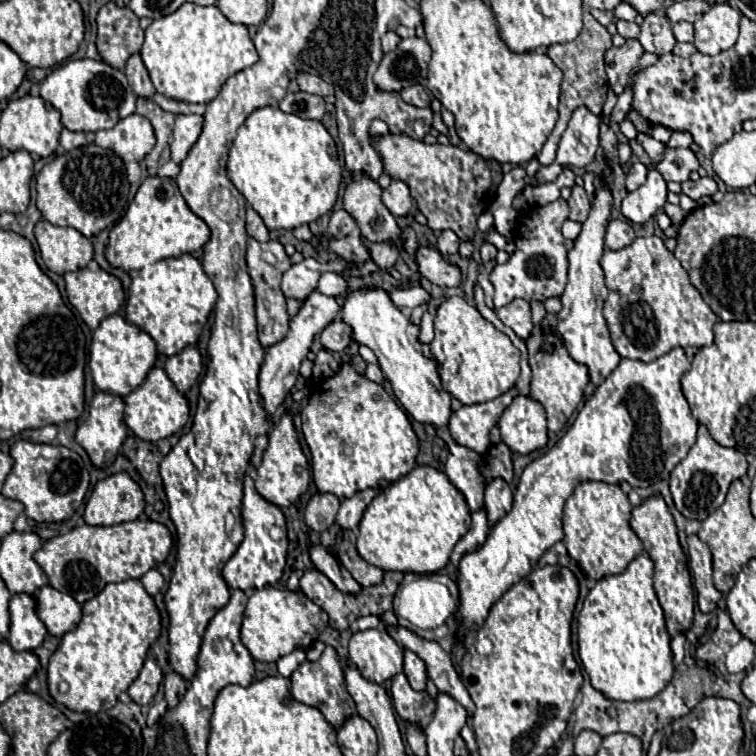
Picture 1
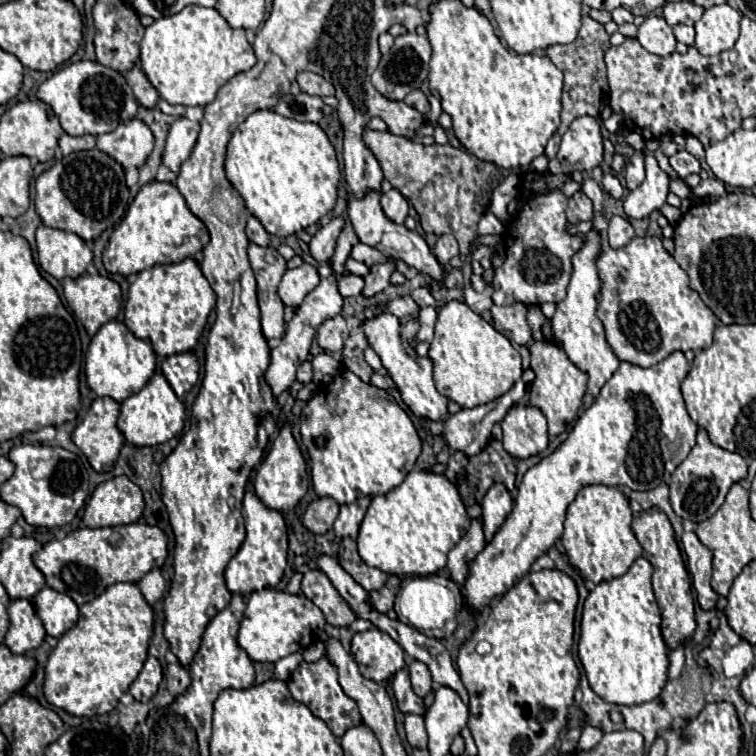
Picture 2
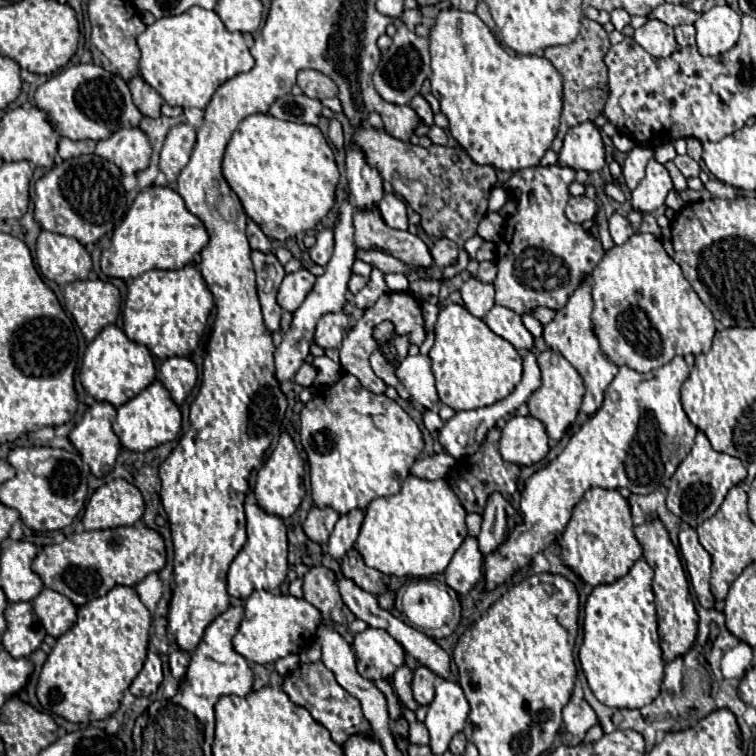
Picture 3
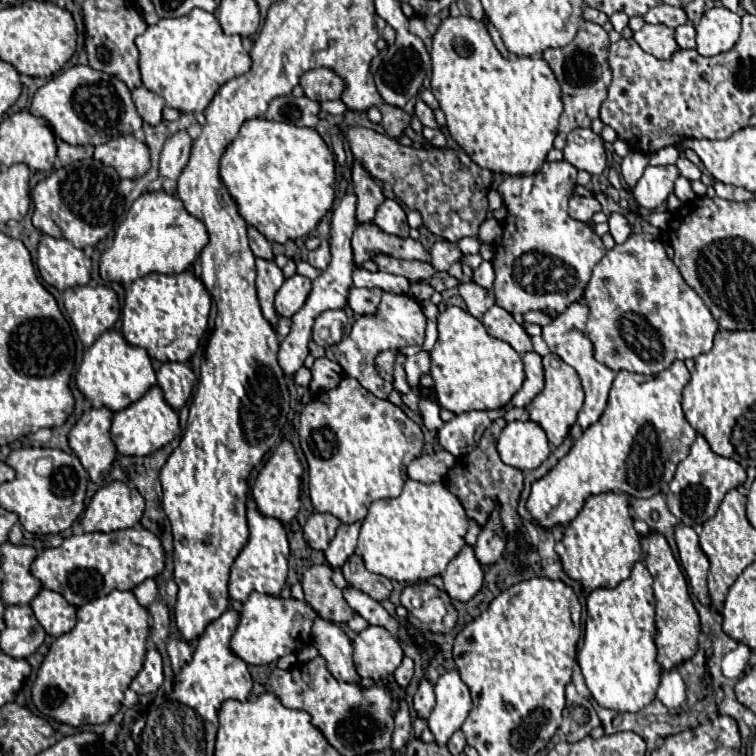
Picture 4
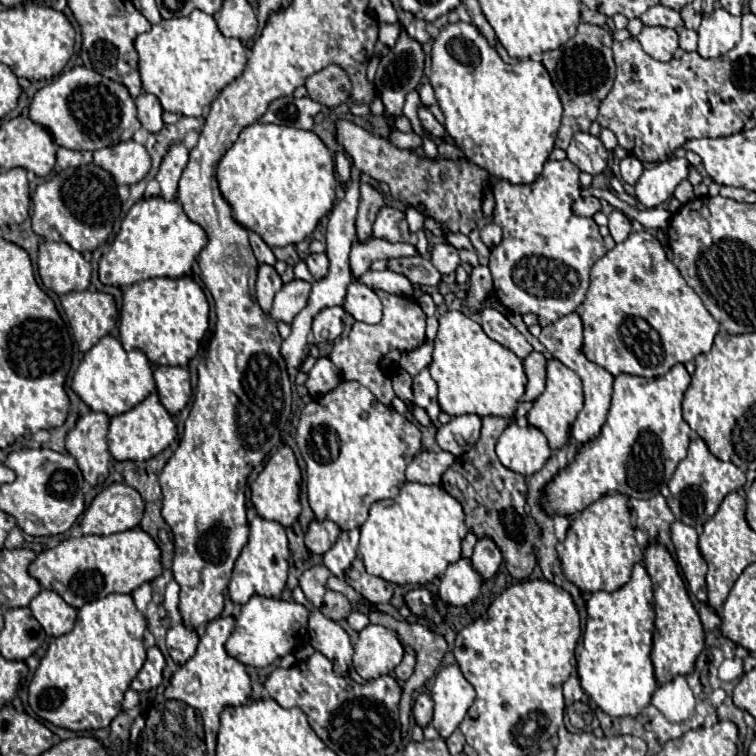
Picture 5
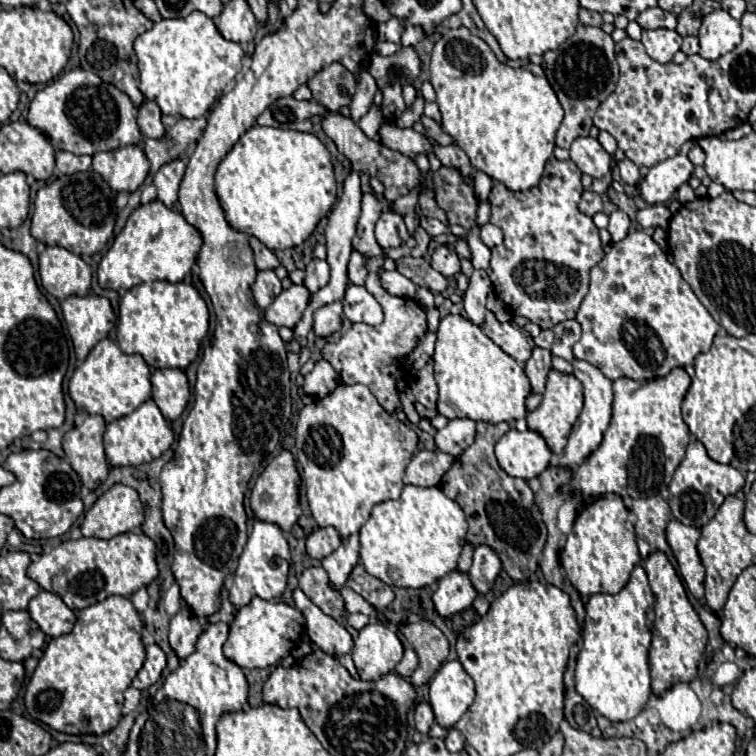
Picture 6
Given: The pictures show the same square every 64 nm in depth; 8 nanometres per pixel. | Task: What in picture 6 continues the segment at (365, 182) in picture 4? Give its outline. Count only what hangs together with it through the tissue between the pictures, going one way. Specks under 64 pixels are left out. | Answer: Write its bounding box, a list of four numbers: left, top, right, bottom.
[322,194,426,414]

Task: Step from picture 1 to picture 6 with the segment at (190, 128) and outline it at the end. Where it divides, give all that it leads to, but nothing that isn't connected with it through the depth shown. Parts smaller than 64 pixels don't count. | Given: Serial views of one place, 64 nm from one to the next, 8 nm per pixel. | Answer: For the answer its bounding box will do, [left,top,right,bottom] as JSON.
[154,160,186,208]

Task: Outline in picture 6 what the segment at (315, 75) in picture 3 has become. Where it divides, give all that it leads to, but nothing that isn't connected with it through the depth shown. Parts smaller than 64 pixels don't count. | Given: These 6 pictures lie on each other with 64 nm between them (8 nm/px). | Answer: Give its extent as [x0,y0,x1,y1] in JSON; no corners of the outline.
[308,62,356,112]

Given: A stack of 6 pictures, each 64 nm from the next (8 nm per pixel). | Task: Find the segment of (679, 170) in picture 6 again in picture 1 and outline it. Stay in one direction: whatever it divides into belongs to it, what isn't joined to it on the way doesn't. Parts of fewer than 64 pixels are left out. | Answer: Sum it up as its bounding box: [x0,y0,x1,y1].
[622,162,666,224]

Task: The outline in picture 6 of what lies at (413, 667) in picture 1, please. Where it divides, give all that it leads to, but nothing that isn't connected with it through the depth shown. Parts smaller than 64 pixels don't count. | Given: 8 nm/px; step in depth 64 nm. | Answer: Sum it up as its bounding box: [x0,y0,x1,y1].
[414,702,434,736]

